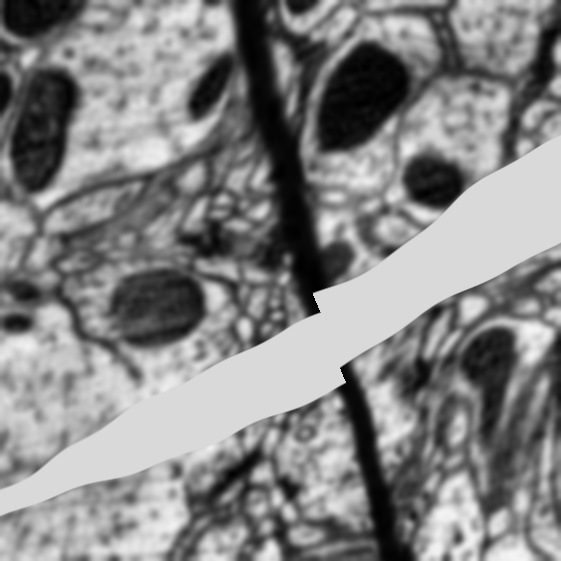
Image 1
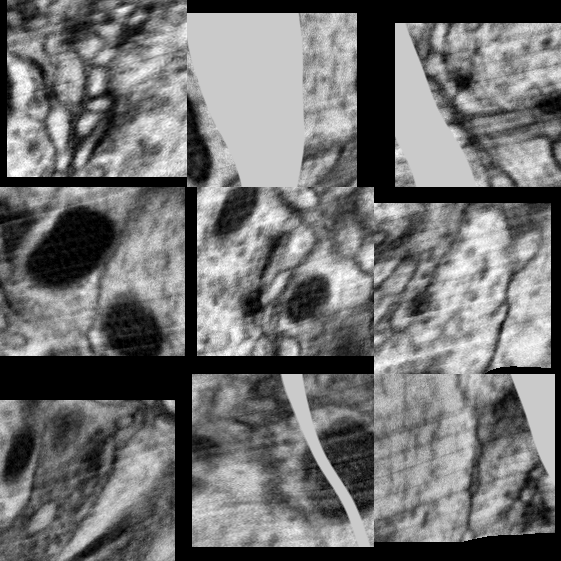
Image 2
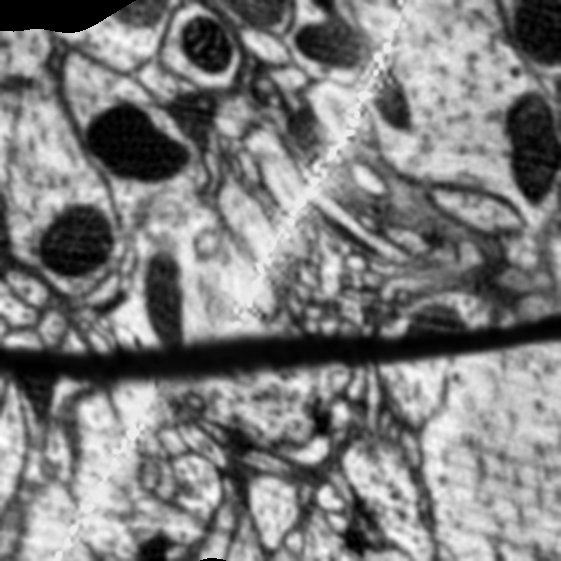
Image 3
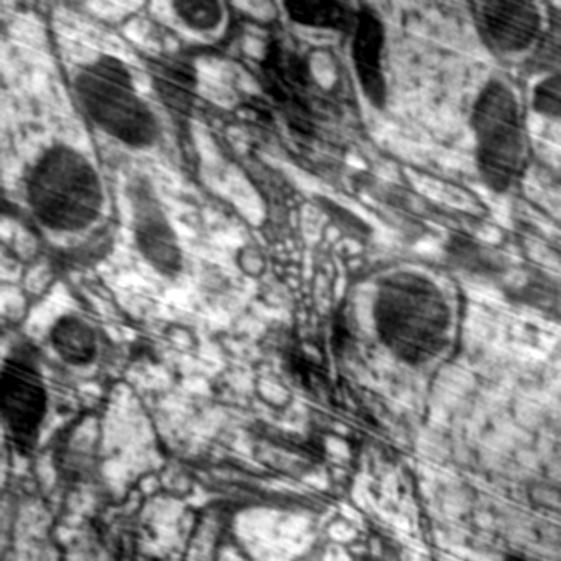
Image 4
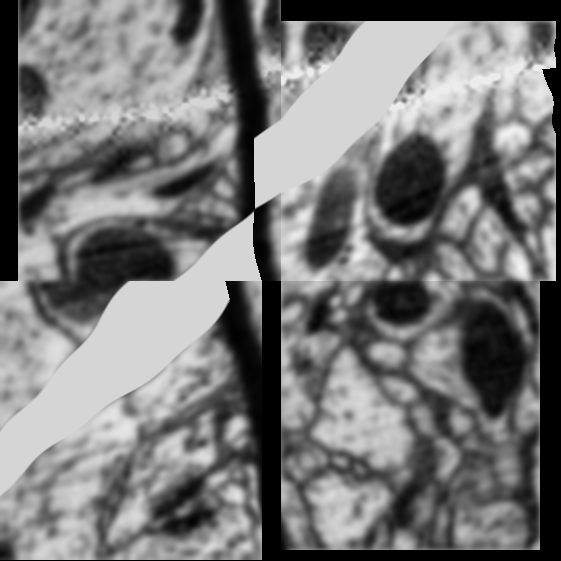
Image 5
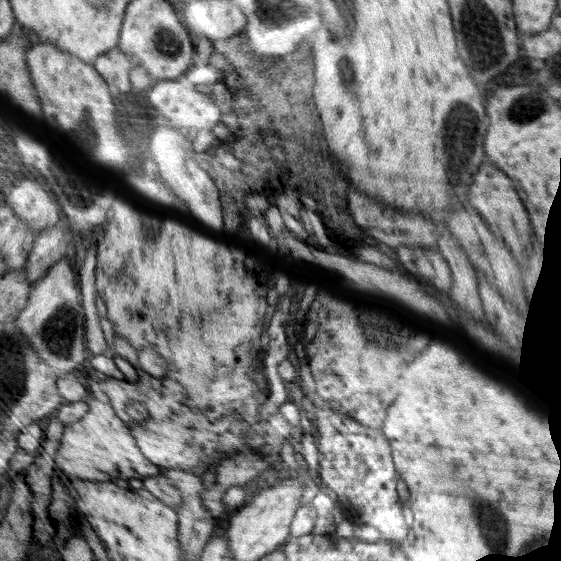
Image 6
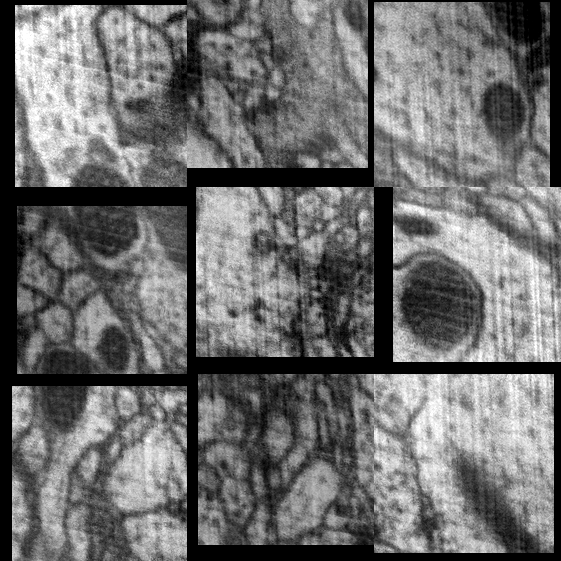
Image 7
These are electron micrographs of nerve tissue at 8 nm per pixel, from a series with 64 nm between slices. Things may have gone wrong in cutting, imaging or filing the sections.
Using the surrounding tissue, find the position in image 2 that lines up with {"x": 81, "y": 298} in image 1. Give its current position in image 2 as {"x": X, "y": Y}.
{"x": 273, "y": 458}

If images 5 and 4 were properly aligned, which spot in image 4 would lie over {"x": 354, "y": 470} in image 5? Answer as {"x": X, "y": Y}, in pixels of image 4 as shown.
{"x": 142, "y": 492}

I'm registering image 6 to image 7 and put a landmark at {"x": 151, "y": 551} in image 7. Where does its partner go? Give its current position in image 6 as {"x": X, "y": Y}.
{"x": 100, "y": 514}

